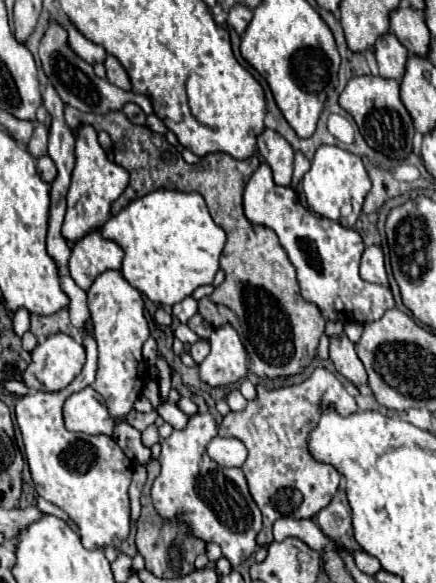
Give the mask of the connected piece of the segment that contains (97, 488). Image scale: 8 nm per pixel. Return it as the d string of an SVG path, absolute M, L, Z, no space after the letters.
M92 336L84 338L86 364L82 372L60 392L32 392L18 400L16 422L22 432L26 460L32 472L38 496L62 508L78 526L82 544L94 548L120 548L130 534L130 500L128 486L132 480L132 462L124 456L120 446L110 436L88 436L68 432L62 418L66 398L84 390L96 376L96 342Z

